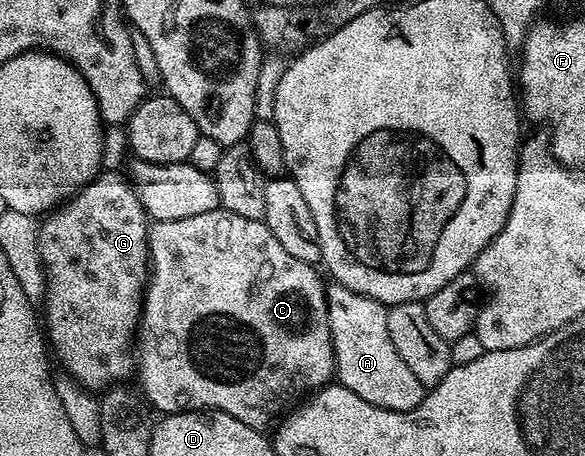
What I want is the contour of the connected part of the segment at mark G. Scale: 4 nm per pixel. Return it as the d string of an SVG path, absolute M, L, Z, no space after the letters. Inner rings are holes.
M101 172L96 175L94 182L88 183L80 189L80 193L69 198L59 208L51 211L39 223L40 228L40 258L44 261L44 297L42 307L44 314L48 317L47 337L50 339L50 346L56 349L60 362L65 366L67 377L79 382L85 390L103 392L113 384L124 384L134 374L134 343L138 338L138 327L140 324L140 311L144 300L144 291L150 277L150 259L148 256L148 231L150 219L148 213L142 208L142 204L136 195L136 189L132 187L131 181L120 174L107 174Z

